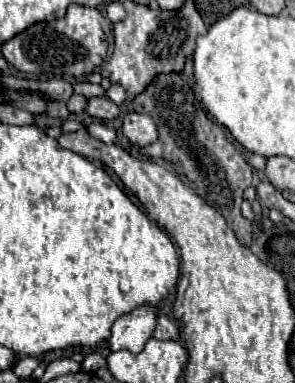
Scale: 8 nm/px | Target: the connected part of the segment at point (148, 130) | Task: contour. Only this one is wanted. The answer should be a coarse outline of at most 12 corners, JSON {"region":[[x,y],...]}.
{"region":[[128,113],[122,123],[130,143],[146,147],[158,139],[150,115]]}

